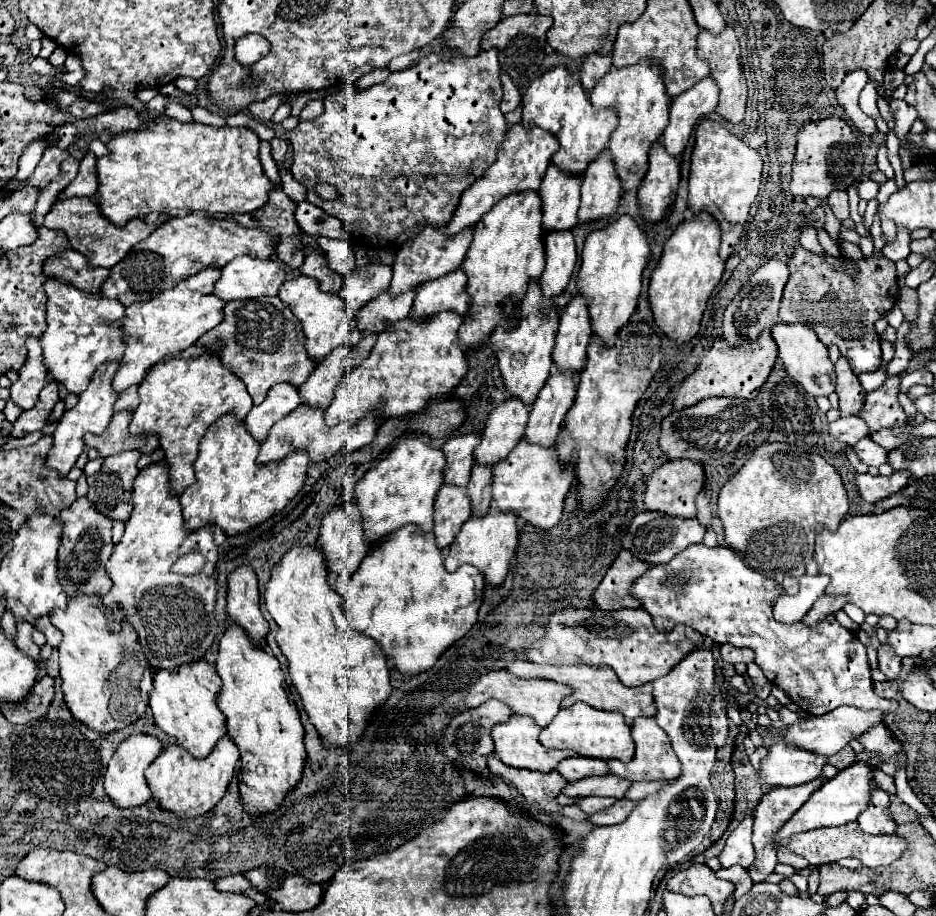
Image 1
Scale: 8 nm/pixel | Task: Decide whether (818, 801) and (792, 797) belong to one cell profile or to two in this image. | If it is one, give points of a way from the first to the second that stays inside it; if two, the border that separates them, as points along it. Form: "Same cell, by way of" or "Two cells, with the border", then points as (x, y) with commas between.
Two cells, with the border (776, 845), (774, 843), (774, 833), (784, 824), (784, 821), (787, 821), (797, 812), (809, 799), (809, 796), (815, 790), (818, 790), (826, 780)

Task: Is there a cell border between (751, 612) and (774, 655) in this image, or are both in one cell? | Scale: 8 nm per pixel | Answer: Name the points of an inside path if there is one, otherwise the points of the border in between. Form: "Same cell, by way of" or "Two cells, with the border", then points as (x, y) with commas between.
Same cell, by way of (762, 620), (770, 647)

